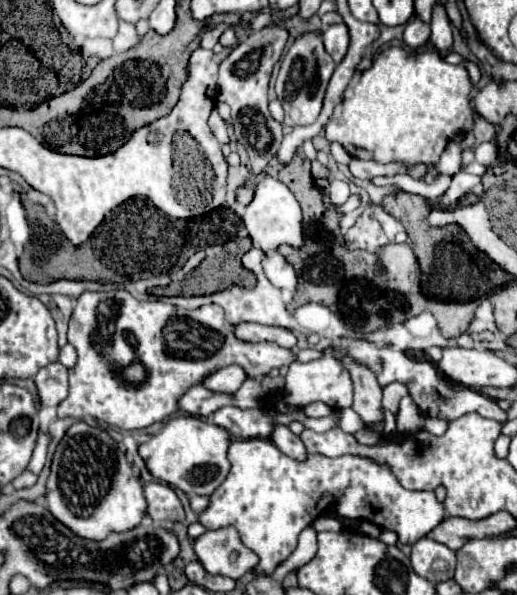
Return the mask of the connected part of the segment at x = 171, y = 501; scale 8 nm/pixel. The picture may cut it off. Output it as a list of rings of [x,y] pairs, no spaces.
[[[149,482],[145,486],[145,500],[147,500],[147,514],[153,520],[173,520],[173,522],[185,520],[183,504],[169,484]]]

